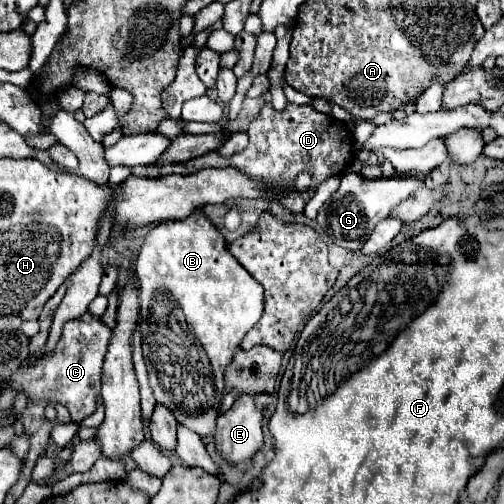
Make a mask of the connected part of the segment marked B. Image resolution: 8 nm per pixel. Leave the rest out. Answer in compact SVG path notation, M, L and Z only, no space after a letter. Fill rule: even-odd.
M199 209L187 219L163 221L151 227L137 257L137 279L143 359L155 399L169 407L181 425L191 427L201 437L209 437L215 431L217 411L225 397L223 371L231 363L245 333L263 315L263 287L243 271L243 265L231 255L221 231Z

